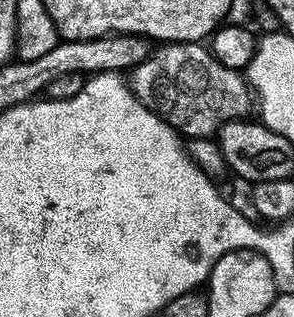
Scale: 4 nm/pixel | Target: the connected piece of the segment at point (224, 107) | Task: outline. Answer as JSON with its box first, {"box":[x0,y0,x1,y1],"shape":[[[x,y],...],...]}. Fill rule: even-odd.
{"box":[129,42,253,138],"shape":[[[169,42],[152,49],[148,58],[129,71],[129,85],[138,102],[187,138],[218,135],[226,122],[242,119],[253,106],[246,77],[225,68],[206,45],[198,42]]]}

